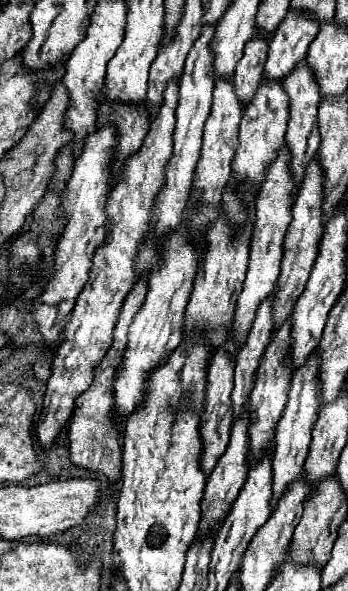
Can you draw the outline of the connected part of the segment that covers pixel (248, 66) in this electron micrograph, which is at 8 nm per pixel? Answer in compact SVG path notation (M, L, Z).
M257 32L243 50L243 58L237 62L235 68L235 88L239 90L239 98L247 102L251 98L251 90L259 86L263 80L263 70L267 62L267 50L269 50L269 38Z

